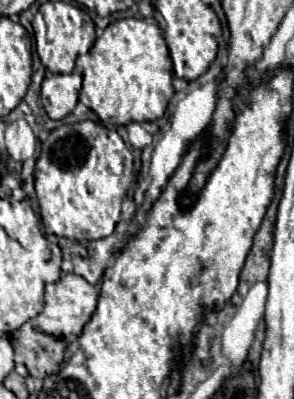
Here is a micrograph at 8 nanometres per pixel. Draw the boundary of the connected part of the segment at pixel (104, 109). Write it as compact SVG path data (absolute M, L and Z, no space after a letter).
M120 19L110 23L104 33L96 39L94 47L88 51L86 59L83 56L78 63L76 60L75 71L82 74L82 91L80 91L80 101L90 107L102 121L104 125L128 125L132 121L144 123L144 121L156 121L164 115L168 109L168 103L174 95L172 87L172 65L170 65L170 55L166 49L166 41L162 37L162 29L156 23L146 23L144 19Z

